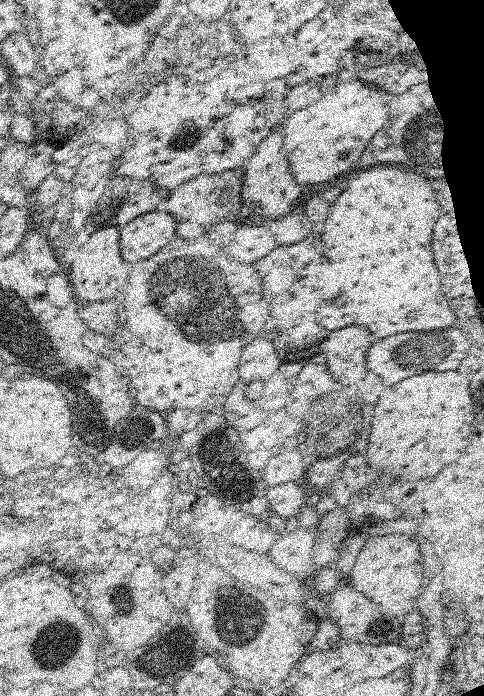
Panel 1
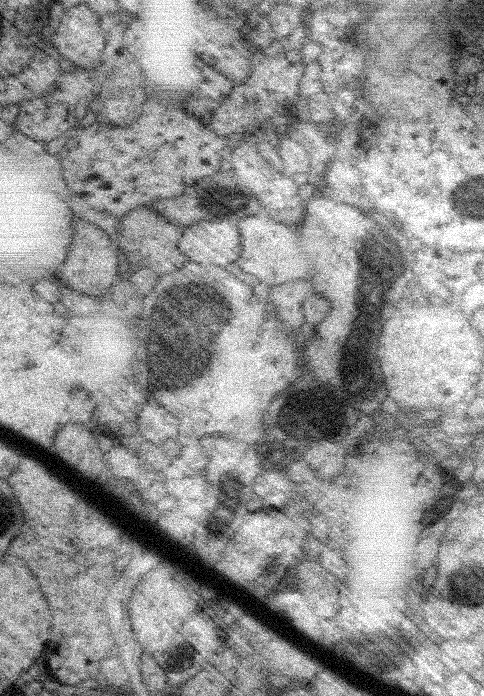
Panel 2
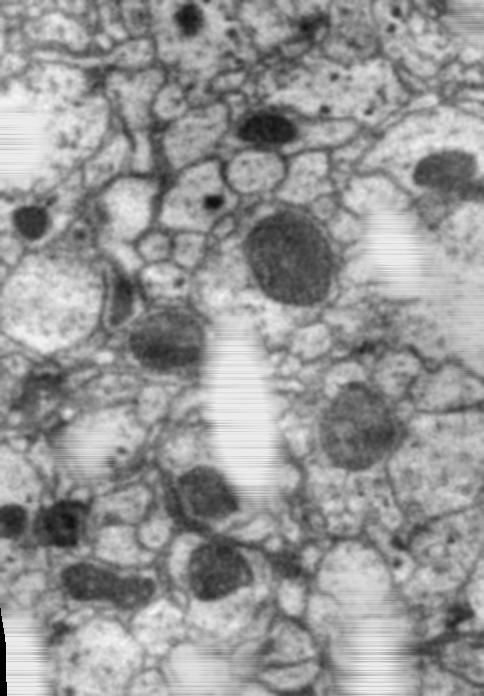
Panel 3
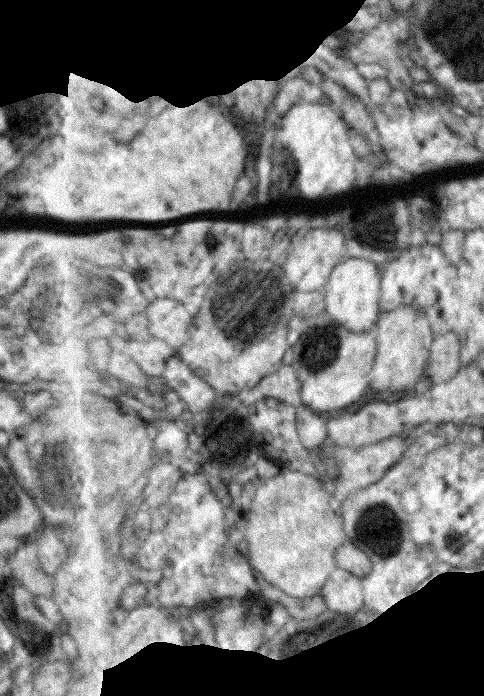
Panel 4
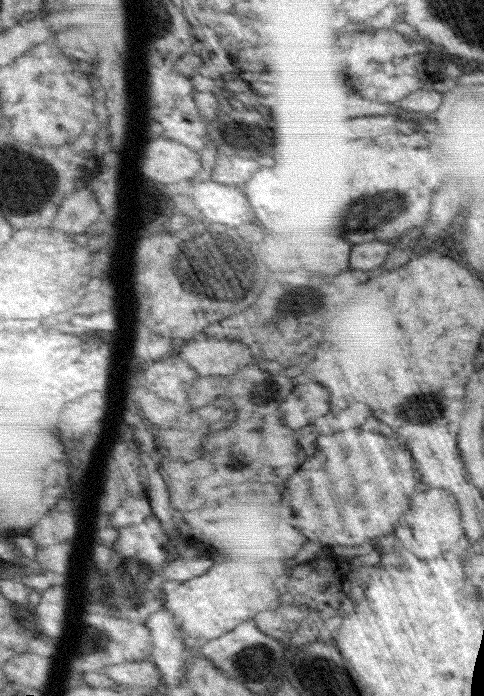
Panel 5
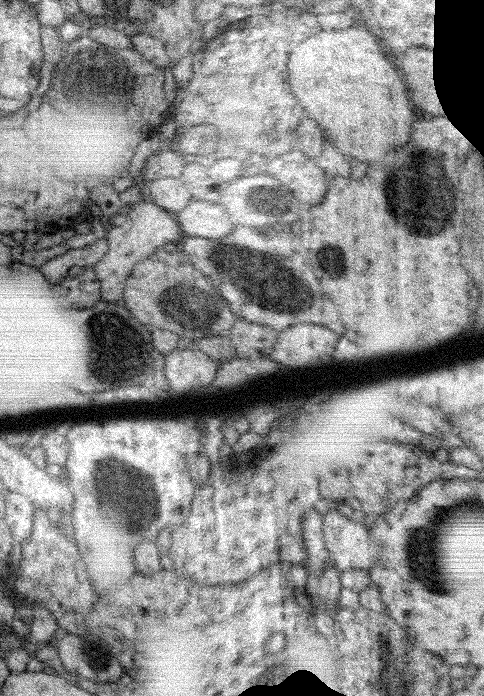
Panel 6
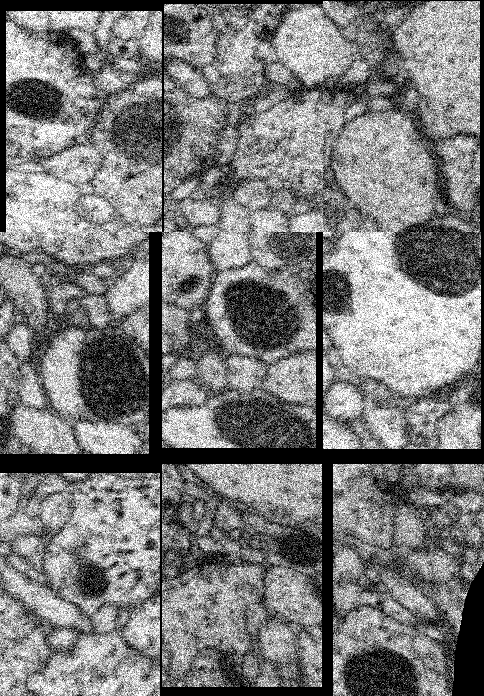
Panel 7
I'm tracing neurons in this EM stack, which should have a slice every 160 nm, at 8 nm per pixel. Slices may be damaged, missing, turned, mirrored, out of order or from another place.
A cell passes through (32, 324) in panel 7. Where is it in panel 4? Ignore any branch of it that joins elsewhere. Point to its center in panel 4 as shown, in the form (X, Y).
(310, 428)

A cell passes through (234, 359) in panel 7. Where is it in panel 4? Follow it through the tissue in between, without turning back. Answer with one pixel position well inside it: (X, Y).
(258, 244)

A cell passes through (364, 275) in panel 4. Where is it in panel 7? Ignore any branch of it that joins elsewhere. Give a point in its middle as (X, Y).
(117, 442)

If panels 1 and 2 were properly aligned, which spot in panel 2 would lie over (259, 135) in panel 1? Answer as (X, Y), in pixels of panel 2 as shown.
(76, 200)

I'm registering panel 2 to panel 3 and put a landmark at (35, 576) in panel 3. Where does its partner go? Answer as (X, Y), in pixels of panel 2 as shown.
(459, 649)

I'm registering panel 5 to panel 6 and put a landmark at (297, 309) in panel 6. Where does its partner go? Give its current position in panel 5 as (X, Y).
(303, 299)

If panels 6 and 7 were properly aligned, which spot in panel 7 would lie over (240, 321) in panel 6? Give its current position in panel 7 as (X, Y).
(244, 366)

